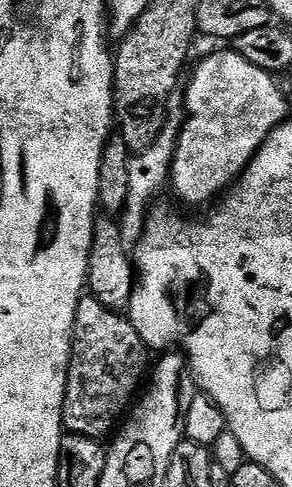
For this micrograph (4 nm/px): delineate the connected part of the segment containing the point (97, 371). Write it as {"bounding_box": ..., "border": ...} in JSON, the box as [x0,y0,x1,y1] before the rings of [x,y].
{"bounding_box":[62,296,147,440],"border":[[[93,296],[81,298],[74,321],[74,343],[70,349],[70,367],[62,405],[63,427],[71,434],[99,440],[105,439],[105,434],[113,435],[147,377],[146,354],[146,342],[125,313],[110,310]]]}

